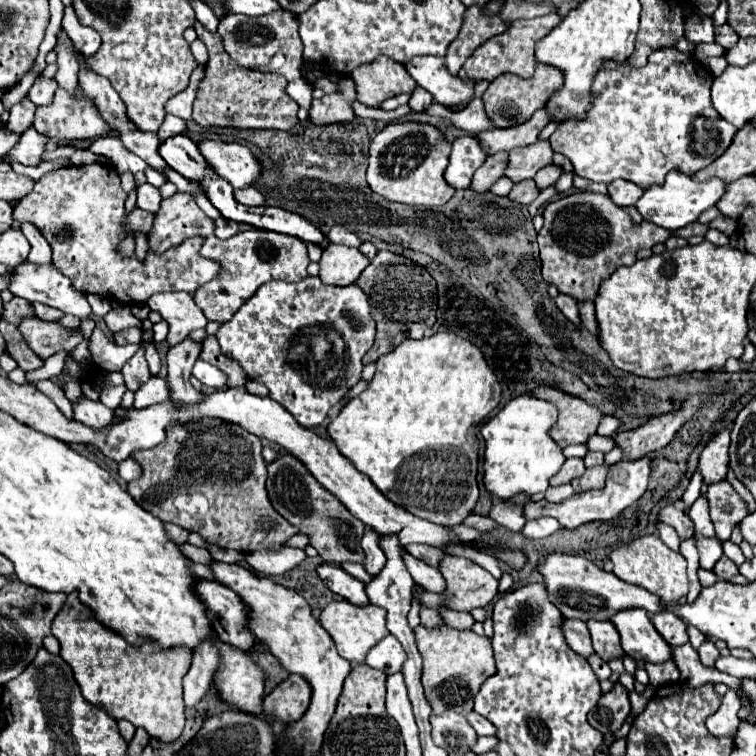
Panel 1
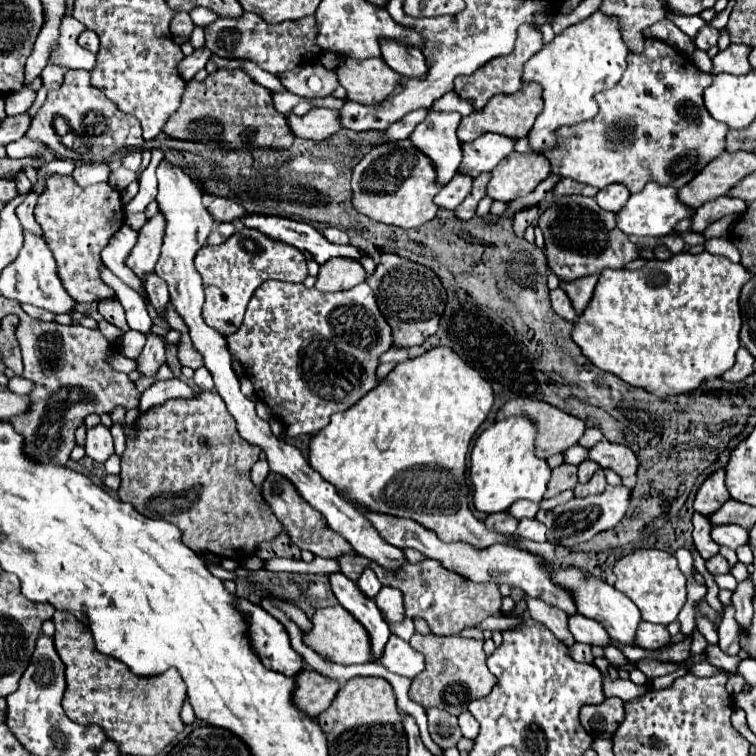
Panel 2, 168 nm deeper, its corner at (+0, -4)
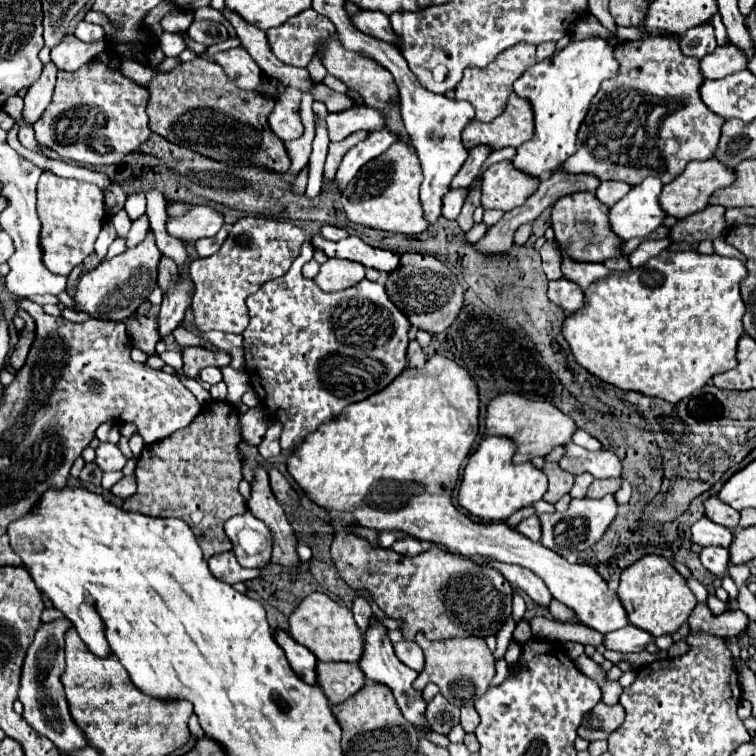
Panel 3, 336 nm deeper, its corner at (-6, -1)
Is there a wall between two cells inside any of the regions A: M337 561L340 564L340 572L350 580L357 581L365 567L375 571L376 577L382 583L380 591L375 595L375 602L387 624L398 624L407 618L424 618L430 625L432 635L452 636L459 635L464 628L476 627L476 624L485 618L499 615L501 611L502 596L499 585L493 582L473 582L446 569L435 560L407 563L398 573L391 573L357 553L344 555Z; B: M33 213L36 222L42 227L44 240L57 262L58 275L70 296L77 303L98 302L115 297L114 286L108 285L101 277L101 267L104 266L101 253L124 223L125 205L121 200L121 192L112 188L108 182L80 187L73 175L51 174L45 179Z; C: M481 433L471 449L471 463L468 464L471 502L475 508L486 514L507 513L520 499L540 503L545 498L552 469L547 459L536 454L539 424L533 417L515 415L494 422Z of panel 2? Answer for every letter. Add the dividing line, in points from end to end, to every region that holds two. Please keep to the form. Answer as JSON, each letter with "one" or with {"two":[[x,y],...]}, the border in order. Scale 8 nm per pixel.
{"A":{"two":[[382,585],[397,587],[401,591],[404,599],[404,614],[407,617]]},"B":"one","C":"one"}

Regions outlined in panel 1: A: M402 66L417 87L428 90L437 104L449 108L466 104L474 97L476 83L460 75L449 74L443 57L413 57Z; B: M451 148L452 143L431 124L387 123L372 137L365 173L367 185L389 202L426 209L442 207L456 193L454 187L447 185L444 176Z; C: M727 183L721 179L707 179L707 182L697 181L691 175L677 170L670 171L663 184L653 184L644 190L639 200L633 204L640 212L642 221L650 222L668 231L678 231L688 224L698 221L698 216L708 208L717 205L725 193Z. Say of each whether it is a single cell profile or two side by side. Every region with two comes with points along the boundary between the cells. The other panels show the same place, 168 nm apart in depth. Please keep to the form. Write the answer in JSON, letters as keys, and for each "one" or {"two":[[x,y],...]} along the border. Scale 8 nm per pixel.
{"A":"one","B":"one","C":"one"}

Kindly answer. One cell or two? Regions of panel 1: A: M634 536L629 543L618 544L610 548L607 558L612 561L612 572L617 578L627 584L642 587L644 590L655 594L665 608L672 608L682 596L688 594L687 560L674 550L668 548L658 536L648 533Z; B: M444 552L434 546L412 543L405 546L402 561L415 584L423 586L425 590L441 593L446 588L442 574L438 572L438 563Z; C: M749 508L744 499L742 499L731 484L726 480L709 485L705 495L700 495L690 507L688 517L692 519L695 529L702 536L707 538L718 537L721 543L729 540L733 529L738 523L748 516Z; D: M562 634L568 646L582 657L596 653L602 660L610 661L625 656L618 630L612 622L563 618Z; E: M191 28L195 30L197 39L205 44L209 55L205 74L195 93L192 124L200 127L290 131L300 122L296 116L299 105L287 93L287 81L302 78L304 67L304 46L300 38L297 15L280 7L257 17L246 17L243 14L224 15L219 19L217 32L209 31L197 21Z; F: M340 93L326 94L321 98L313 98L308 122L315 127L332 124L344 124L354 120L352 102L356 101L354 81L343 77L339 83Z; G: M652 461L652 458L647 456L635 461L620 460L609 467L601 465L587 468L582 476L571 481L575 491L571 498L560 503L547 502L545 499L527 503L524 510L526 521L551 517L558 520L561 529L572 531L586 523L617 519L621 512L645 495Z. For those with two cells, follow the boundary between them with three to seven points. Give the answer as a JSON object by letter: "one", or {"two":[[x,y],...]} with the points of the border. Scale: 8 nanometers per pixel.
{"A":"one","B":{"two":[[405,551],[421,561],[436,567]]},"C":{"two":[[705,494],[709,515],[715,536]]},"D":{"two":[[586,622],[590,637],[594,652]]},"E":{"two":[[217,32],[221,38],[223,49],[237,63],[262,72],[278,73],[287,80]]},"F":"one","G":{"two":[[608,467],[604,484],[601,488],[575,493]]}}

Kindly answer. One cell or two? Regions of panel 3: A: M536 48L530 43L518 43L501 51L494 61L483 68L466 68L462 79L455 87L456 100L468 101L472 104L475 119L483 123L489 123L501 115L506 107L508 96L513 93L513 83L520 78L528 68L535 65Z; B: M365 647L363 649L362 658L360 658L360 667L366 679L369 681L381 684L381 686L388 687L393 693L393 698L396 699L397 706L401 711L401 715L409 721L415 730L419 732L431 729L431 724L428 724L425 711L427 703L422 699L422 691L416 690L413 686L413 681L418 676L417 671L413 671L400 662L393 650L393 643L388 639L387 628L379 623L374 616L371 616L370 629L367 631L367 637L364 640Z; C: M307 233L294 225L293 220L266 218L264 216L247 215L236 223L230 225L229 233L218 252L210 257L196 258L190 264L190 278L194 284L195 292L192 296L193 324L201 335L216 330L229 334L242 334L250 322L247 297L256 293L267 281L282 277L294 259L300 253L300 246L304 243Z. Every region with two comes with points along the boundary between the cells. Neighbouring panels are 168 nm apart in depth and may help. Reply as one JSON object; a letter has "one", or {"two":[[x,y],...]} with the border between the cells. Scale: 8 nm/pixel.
{"A":"one","B":"one","C":"one"}

